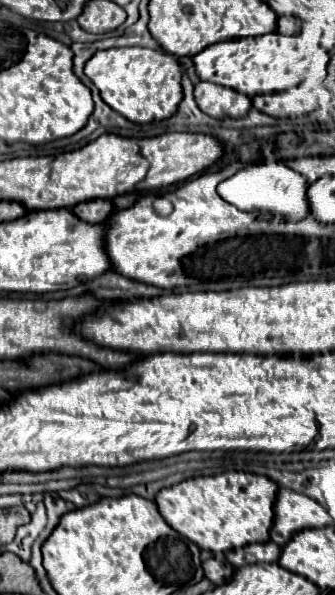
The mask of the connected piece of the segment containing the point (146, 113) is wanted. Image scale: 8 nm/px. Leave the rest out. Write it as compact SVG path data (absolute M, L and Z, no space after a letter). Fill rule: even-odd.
M139 46L101 50L85 64L85 74L99 88L101 98L115 112L137 124L171 118L177 112L177 104L183 96L179 62L163 50Z

